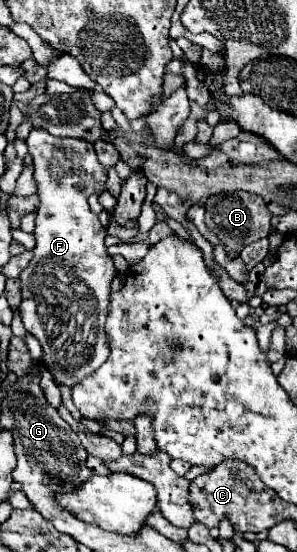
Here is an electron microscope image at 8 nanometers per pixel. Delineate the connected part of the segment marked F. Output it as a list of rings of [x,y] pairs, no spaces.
[[[31,130],[31,134],[29,134],[29,138],[27,138],[27,148],[29,148],[29,154],[33,156],[33,168],[35,168],[35,180],[37,180],[37,194],[39,194],[41,204],[39,204],[39,210],[37,210],[37,228],[35,228],[35,232],[33,232],[35,238],[37,238],[37,246],[35,246],[35,250],[33,250],[35,256],[33,256],[33,260],[29,262],[29,266],[27,266],[27,268],[21,272],[21,276],[19,276],[19,280],[21,280],[21,304],[19,304],[17,312],[21,314],[21,322],[23,322],[25,330],[27,330],[29,334],[33,334],[33,336],[39,340],[39,344],[41,344],[41,348],[43,348],[43,358],[41,358],[41,362],[43,362],[43,366],[51,372],[53,382],[55,382],[57,386],[69,386],[69,388],[73,388],[73,386],[75,386],[77,382],[81,382],[85,376],[93,374],[93,372],[109,358],[109,340],[107,340],[107,334],[105,334],[105,318],[109,316],[111,282],[113,282],[117,270],[115,270],[115,266],[113,266],[113,258],[107,254],[107,248],[105,248],[105,244],[103,244],[105,226],[99,222],[97,214],[93,214],[93,212],[89,210],[89,204],[87,204],[87,198],[89,198],[91,194],[101,194],[101,192],[105,190],[107,172],[105,172],[103,166],[97,162],[97,154],[95,154],[93,144],[82,142],[82,140],[78,138],[55,138],[55,136],[51,136],[49,132],[45,132],[45,130]]]

